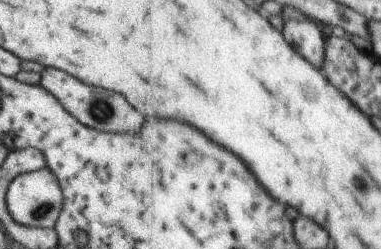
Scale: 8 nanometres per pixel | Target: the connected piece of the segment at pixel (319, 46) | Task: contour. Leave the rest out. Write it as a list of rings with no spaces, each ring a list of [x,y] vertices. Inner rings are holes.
[[[286,21],[284,29],[286,39],[314,63],[314,67],[324,67],[324,57],[326,57],[327,40],[324,39],[322,29],[310,21]]]

